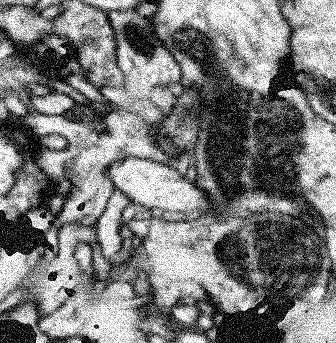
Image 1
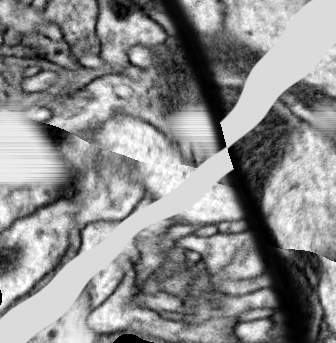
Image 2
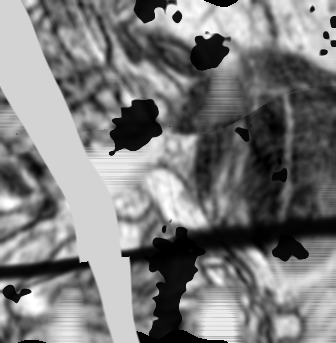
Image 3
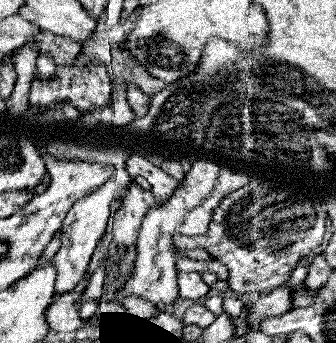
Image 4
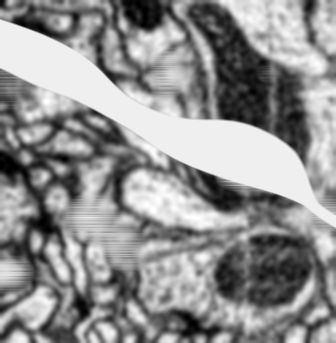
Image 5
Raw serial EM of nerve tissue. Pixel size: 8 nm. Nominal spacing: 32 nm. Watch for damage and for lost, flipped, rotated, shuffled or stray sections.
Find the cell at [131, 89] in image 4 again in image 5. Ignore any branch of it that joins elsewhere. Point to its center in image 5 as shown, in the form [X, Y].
[186, 78]

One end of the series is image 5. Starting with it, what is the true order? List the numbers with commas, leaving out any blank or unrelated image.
5, 1, 2, 3, 4

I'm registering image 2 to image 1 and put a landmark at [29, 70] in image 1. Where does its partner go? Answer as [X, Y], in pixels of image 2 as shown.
[19, 56]

